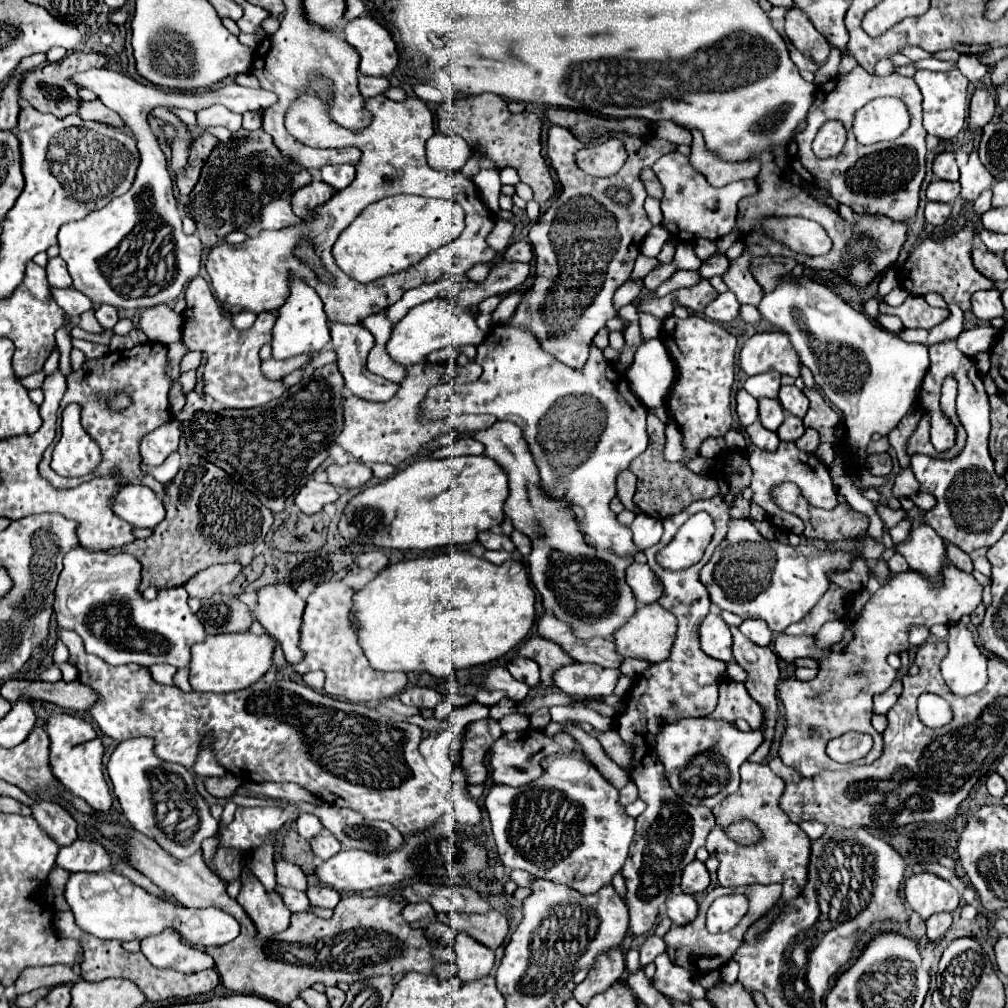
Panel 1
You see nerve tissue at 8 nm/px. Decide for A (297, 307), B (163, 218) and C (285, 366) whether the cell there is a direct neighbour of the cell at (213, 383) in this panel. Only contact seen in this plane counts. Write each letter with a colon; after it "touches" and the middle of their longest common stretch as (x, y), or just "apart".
A: touches (273, 327)
B: touches (188, 283)
C: touches (265, 376)

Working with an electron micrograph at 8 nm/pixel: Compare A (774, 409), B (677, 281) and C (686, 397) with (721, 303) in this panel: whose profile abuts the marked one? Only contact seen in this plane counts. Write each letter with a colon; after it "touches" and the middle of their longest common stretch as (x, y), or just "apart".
A: apart
B: apart
C: touches (713, 320)

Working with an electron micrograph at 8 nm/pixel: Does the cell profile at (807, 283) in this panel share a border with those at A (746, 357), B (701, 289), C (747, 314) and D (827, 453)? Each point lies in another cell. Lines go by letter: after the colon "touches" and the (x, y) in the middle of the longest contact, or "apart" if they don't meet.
A: touches (791, 345)
B: apart
C: touches (760, 312)
D: touches (833, 458)

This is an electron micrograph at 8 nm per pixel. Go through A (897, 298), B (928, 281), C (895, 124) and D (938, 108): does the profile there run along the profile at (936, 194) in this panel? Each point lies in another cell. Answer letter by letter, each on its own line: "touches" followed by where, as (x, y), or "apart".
A: apart
B: apart
C: apart
D: apart

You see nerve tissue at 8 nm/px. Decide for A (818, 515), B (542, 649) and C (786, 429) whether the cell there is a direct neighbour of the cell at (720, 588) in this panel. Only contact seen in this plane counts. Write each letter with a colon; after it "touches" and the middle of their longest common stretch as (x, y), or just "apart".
A: touches (817, 538)
B: apart
C: apart

